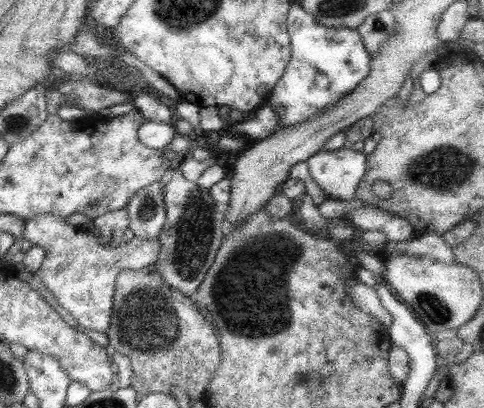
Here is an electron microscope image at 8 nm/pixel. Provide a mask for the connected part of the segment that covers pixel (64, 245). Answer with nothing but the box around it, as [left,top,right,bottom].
[22,215,159,333]

